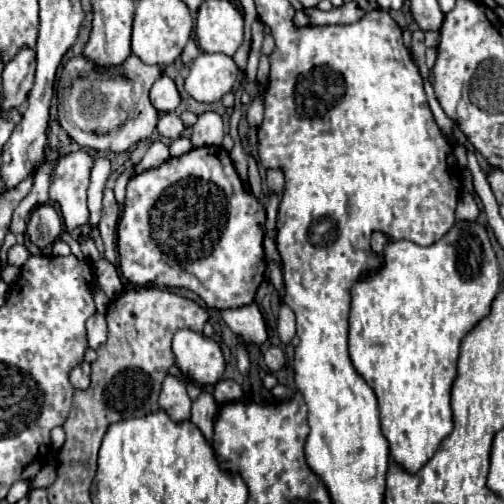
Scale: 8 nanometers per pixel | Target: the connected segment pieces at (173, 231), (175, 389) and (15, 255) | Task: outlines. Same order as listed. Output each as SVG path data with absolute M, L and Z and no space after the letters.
M204 146L204 148L194 148L188 154L180 156L180 158L170 158L166 160L162 166L146 170L136 174L126 188L126 202L122 208L122 216L118 222L118 254L120 254L120 270L124 274L124 278L128 278L132 284L136 286L182 286L188 288L192 292L196 292L208 306L216 308L216 310L226 310L226 308L240 308L240 306L248 306L254 302L254 296L264 281L266 272L266 258L264 258L264 248L262 248L262 240L264 240L264 230L262 224L266 222L266 212L262 208L262 204L244 190L244 184L238 176L238 172L234 170L234 164L230 160L230 154L224 148L218 146Z
M166 376L162 382L162 392L160 392L160 408L174 420L174 422L184 422L190 420L190 410L192 410L192 400L186 394L186 386L182 380L174 376Z
M16 244L8 252L8 264L12 264L12 266L22 266L28 258L30 258L30 252L24 244Z

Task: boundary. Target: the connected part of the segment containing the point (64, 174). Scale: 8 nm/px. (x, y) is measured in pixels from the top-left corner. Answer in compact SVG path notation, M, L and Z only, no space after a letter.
M72 152L60 158L56 176L50 184L50 200L60 204L66 224L86 224L88 206L86 192L90 186L90 172L94 158L90 152Z

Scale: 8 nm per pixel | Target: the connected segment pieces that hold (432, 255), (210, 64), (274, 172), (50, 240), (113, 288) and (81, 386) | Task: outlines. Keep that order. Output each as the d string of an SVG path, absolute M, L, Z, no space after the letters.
M458 220L438 244L426 248L406 240L388 244L386 236L376 232L372 236L372 248L384 258L384 266L352 288L350 360L378 398L382 434L390 444L390 456L406 472L416 474L452 432L450 390L458 374L460 344L464 336L490 314L492 302L500 292L500 268L488 232L478 222Z
M202 52L190 66L184 90L196 102L218 102L232 90L238 78L238 66L226 54Z
M268 168L266 170L266 178L268 178L268 188L272 192L282 192L284 188L284 174L280 168Z
M50 204L36 206L30 216L28 236L38 248L46 248L54 244L62 234L62 220L58 212Z
M100 258L98 262L92 264L92 268L94 268L96 286L102 288L110 300L114 296L120 296L124 292L124 286L122 286L120 274L118 274L118 268L112 262L108 262L106 258Z
M82 362L80 366L70 370L70 384L76 390L86 390L90 386L90 364Z

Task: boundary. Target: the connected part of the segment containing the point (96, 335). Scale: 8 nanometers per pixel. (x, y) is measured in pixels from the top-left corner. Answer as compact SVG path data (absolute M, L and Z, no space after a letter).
M96 312L88 322L86 322L86 330L88 330L88 344L90 348L98 350L106 338L108 338L108 328L106 328L106 318L104 314Z

